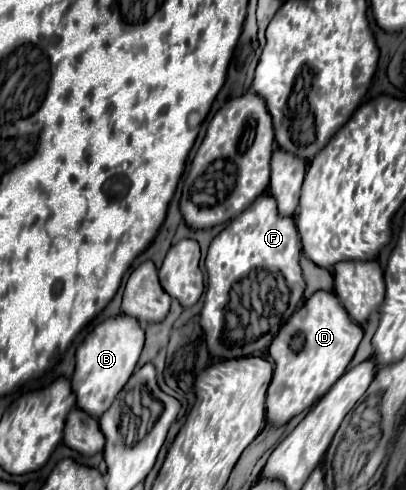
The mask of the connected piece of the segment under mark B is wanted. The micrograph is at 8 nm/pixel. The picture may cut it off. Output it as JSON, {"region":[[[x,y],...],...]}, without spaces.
{"region":[[[118,315],[102,321],[76,349],[76,371],[72,375],[72,391],[76,393],[78,409],[84,409],[90,417],[100,419],[116,399],[116,393],[124,389],[128,377],[132,377],[142,347],[144,331],[134,317]]]}

